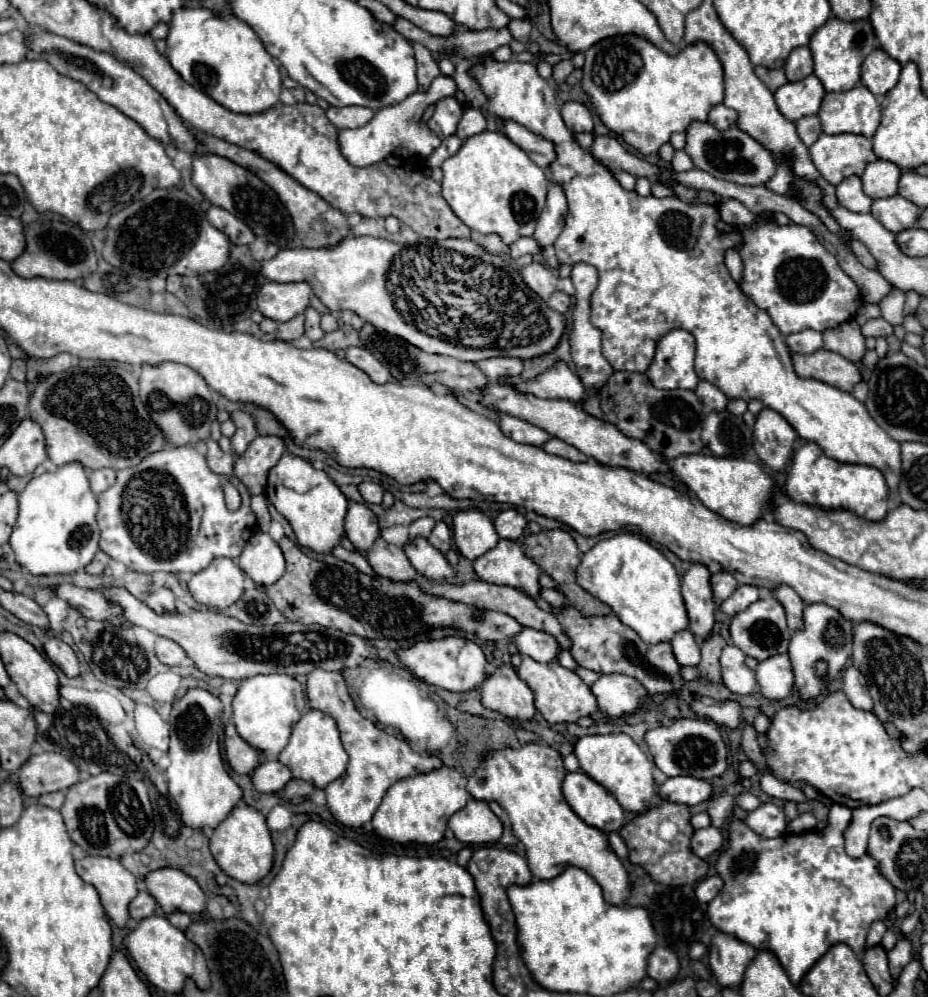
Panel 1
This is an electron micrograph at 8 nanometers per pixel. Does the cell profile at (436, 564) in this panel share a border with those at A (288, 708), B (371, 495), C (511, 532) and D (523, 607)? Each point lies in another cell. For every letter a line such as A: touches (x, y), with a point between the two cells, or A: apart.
A: apart
B: apart
C: apart
D: touches (441, 581)

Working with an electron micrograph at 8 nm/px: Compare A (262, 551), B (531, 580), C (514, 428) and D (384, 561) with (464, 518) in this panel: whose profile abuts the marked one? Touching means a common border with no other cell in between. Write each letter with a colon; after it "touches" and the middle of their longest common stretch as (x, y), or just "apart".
A: apart
B: touches (487, 551)
C: apart
D: apart

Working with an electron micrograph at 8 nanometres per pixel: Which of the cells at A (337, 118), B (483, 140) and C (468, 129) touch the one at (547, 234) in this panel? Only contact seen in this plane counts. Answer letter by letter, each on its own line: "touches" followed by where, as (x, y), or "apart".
A: apart
B: touches (542, 208)
C: apart

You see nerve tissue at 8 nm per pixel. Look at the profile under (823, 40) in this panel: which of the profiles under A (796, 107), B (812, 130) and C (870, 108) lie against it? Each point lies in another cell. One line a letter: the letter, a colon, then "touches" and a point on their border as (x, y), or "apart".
A: touches (820, 82)
B: apart
C: touches (843, 90)

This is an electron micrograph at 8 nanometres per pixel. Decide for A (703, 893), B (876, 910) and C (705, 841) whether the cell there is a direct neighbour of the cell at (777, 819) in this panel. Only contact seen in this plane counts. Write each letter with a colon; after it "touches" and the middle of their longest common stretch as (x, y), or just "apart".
A: apart
B: touches (759, 834)
C: apart

